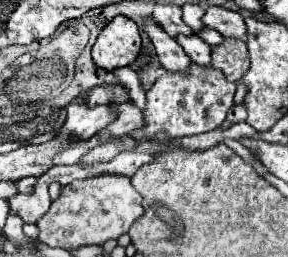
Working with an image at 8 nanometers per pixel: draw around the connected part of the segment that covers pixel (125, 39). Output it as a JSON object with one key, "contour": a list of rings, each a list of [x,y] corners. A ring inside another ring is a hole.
{"contour":[[[115,17],[103,27],[93,45],[93,63],[101,69],[113,71],[133,63],[141,49],[141,35],[129,17]]]}

